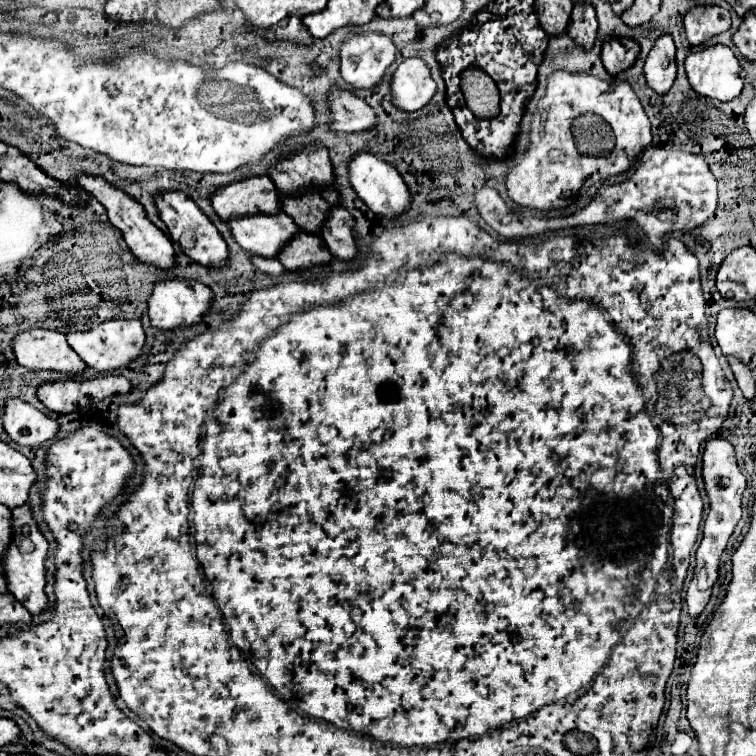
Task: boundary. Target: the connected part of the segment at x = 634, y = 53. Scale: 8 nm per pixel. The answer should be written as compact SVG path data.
M610 38L602 46L602 62L608 74L616 76L628 70L640 54L640 46L630 38Z

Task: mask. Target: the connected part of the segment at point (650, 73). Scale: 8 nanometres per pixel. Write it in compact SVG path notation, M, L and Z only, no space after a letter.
M666 34L656 40L654 48L648 54L648 60L644 64L644 74L648 86L656 94L666 94L676 78L676 60L674 60L676 48L672 38Z

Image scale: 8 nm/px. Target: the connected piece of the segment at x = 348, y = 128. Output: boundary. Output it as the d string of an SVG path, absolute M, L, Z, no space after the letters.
M330 90L330 124L336 132L370 132L376 128L376 112L362 98L348 90Z

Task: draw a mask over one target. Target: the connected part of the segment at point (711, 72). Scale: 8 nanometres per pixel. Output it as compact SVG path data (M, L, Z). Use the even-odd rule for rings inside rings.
M720 44L688 54L686 74L698 94L720 102L736 98L744 86L744 72L738 58L728 46Z

